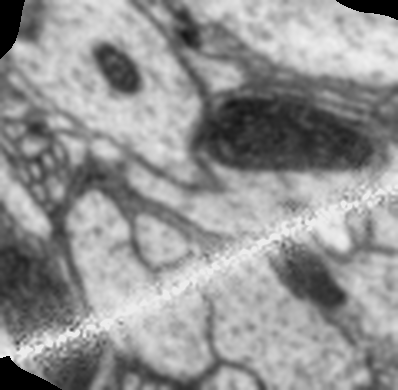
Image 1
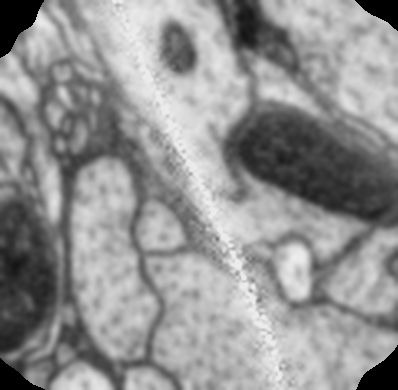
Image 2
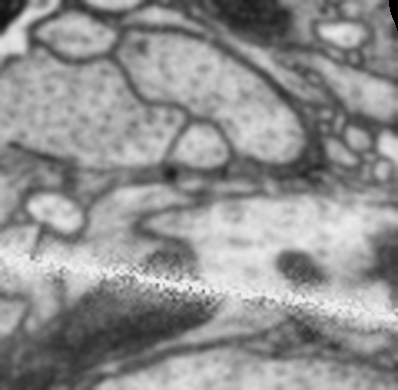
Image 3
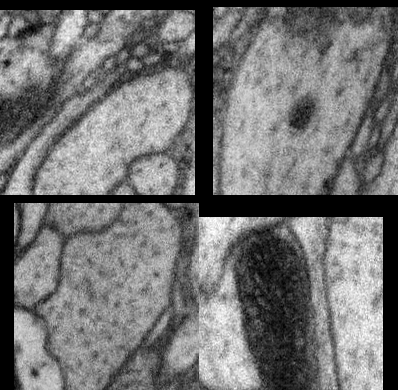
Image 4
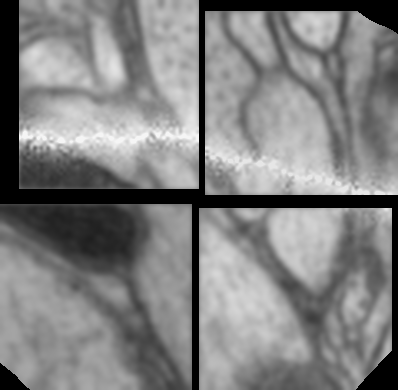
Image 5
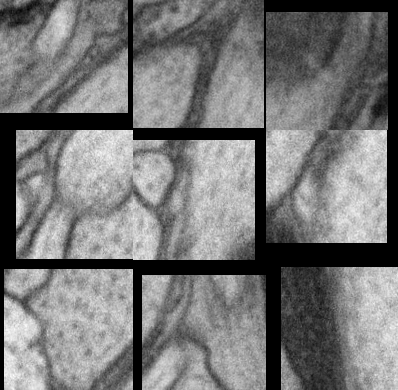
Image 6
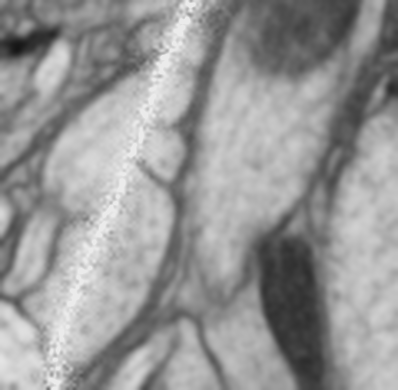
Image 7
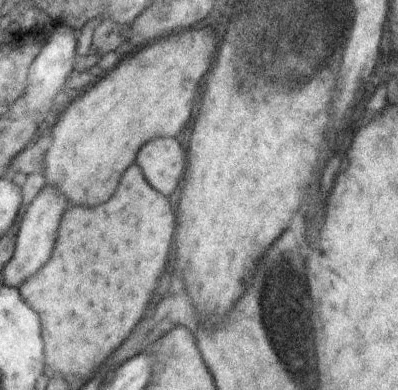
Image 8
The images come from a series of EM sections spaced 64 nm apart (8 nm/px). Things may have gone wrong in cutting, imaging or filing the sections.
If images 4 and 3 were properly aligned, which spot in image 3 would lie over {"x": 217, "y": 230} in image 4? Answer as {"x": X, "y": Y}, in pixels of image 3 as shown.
{"x": 182, "y": 230}

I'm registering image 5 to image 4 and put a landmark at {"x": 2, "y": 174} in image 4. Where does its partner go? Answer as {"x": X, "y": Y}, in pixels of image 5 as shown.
{"x": 337, "y": 70}

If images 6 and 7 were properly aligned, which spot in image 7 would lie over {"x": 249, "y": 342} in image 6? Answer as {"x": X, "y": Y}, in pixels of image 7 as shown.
{"x": 243, "y": 317}

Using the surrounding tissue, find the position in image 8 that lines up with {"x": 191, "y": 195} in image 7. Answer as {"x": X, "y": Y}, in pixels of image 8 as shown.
{"x": 188, "y": 206}

